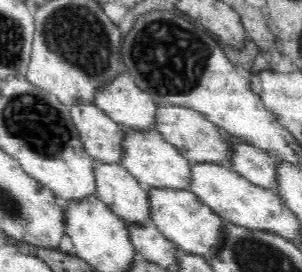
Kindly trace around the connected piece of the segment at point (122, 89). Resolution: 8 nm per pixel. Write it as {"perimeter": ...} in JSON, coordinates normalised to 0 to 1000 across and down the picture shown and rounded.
{"perimeter":[[[424,257],[321,342],[315,390],[414,482],[497,485],[513,474],[526,393],[510,360],[444,305]]]}

